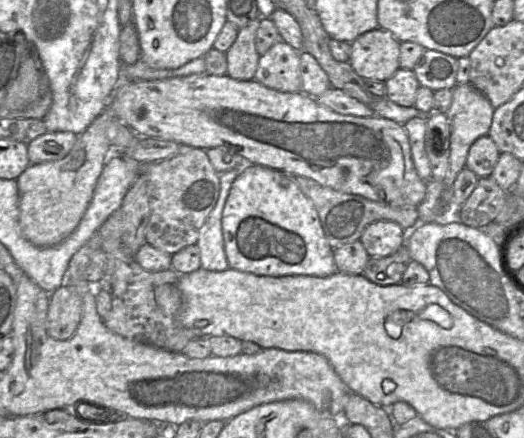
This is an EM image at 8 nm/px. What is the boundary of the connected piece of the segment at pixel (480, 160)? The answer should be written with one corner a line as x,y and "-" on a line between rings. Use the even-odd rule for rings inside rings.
488,135
479,137
469,148
465,168
472,171
478,178
489,177
499,155
500,151

